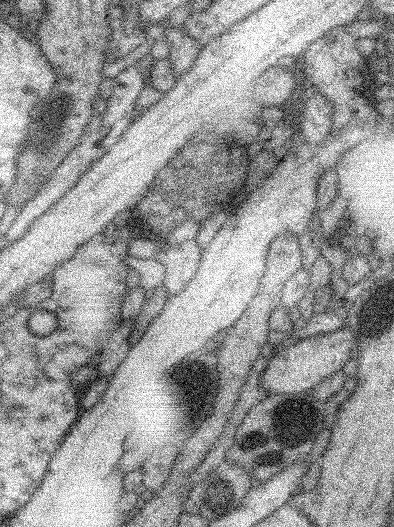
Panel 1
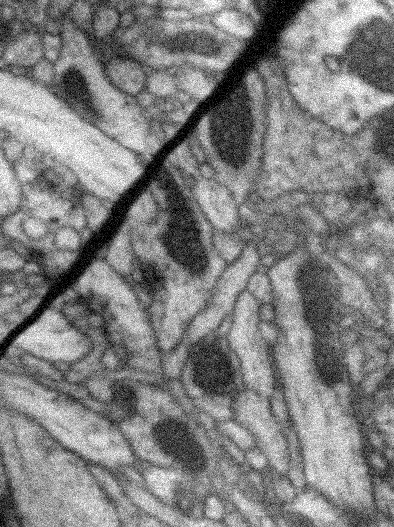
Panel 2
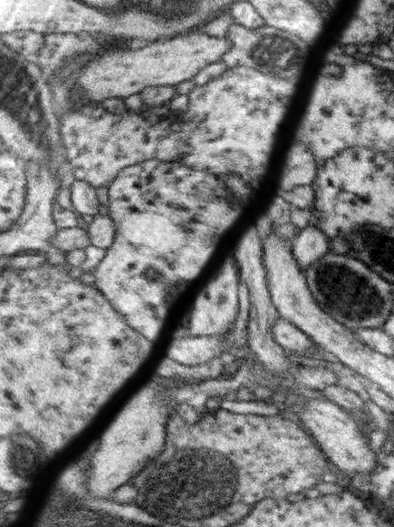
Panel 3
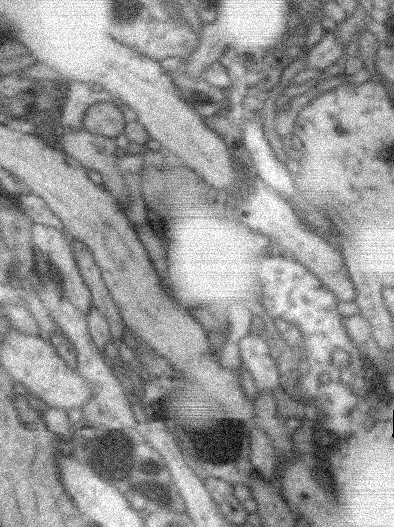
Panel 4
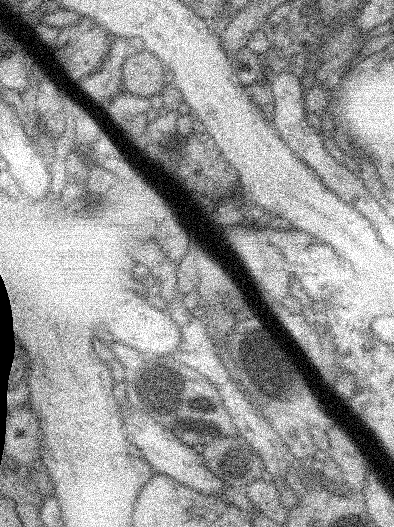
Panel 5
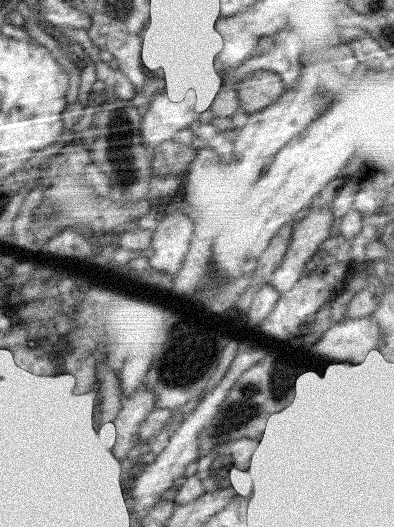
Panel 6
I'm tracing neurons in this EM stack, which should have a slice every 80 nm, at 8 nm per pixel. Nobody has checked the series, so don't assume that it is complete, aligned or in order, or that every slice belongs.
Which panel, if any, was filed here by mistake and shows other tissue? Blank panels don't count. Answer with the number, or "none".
3

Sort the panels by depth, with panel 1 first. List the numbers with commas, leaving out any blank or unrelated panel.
1, 5, 4, 6, 2

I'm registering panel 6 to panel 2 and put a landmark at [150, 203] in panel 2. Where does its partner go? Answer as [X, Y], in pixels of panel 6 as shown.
[232, 243]

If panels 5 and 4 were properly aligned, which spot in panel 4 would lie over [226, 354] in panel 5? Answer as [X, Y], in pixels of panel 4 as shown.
[143, 415]

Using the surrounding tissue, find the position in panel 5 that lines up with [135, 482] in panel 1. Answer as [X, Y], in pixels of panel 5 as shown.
[324, 447]

